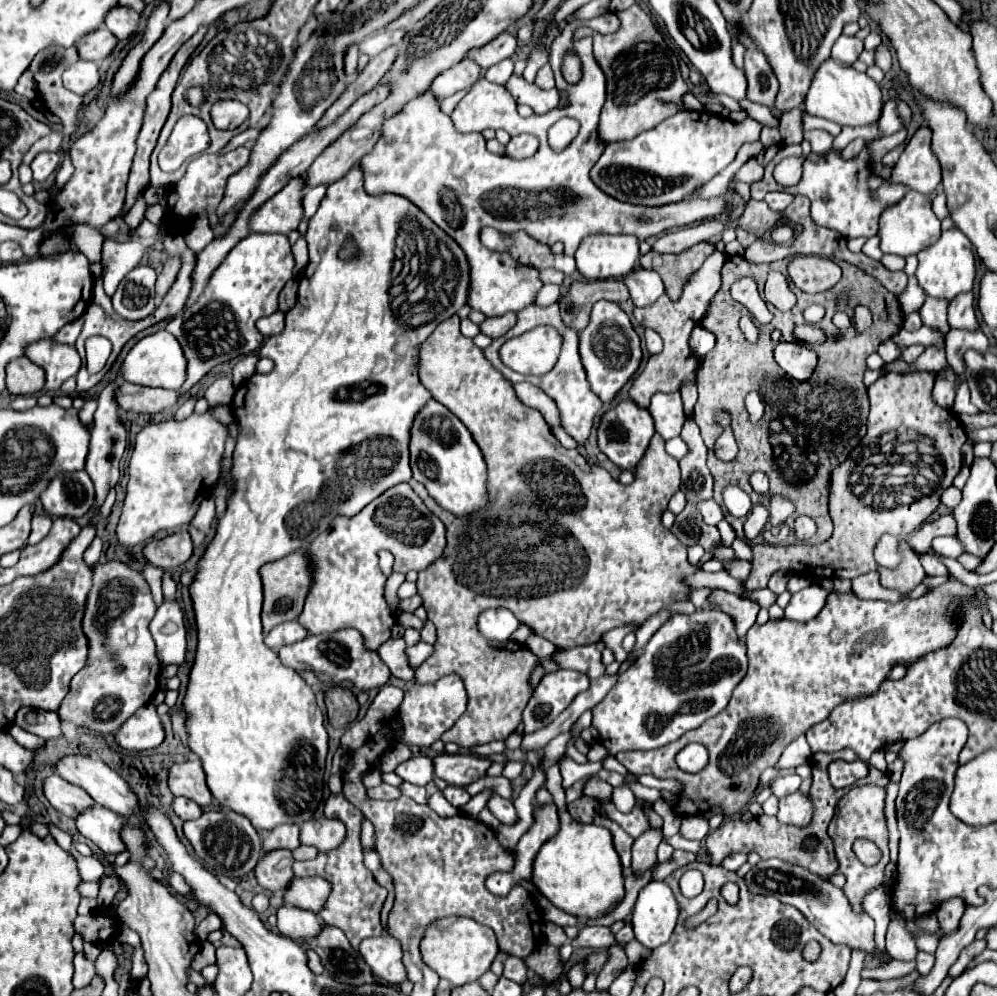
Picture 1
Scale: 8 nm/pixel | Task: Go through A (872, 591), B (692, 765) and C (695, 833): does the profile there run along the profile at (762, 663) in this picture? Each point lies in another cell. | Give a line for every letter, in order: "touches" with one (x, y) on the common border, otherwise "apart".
A: touches (876, 598)
B: touches (682, 748)
C: touches (694, 815)

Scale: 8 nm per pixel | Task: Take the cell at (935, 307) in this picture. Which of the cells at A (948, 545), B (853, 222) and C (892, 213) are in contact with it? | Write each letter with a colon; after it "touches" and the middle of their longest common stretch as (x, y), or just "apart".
A: apart
B: apart
C: apart

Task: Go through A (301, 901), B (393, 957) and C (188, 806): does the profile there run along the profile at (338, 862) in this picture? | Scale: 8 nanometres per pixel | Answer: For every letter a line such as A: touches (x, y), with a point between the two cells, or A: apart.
A: touches (324, 879)
B: touches (370, 937)
C: apart

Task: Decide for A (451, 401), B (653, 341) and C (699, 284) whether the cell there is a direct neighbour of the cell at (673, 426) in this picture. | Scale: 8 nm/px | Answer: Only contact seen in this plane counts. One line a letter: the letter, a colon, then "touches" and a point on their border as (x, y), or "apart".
A: touches (660, 436)
B: apart
C: touches (660, 391)

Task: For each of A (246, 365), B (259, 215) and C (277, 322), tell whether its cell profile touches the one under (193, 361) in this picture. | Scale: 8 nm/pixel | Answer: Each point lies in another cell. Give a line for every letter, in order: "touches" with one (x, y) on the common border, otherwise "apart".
A: touches (249, 354)
B: touches (269, 233)
C: touches (258, 319)

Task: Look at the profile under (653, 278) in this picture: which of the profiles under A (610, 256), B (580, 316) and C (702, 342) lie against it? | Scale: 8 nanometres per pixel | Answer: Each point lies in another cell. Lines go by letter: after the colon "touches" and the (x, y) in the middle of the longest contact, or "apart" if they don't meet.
A: touches (617, 275)
B: touches (624, 285)
C: apart

